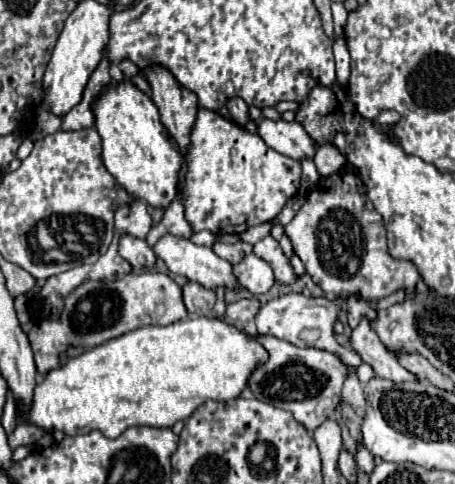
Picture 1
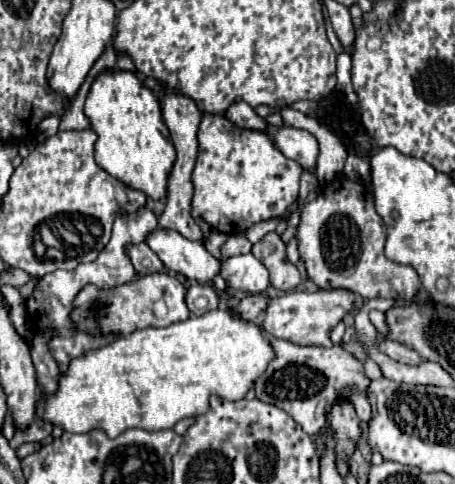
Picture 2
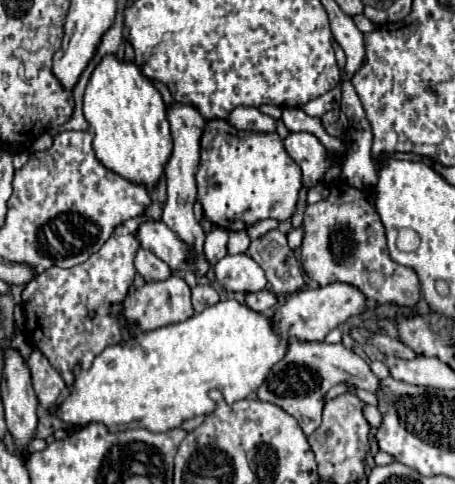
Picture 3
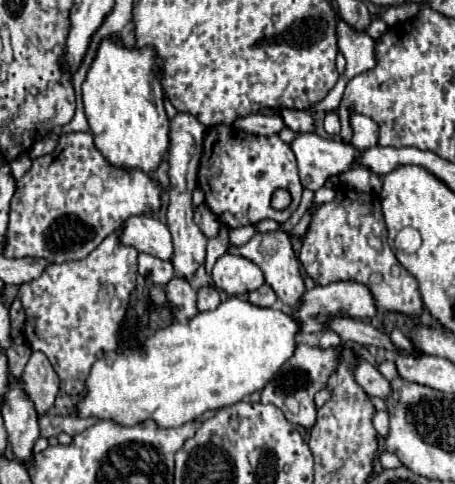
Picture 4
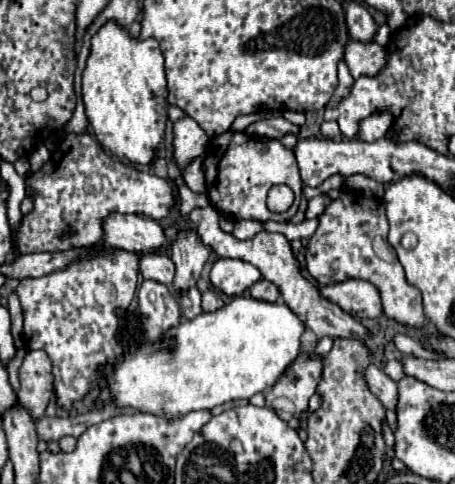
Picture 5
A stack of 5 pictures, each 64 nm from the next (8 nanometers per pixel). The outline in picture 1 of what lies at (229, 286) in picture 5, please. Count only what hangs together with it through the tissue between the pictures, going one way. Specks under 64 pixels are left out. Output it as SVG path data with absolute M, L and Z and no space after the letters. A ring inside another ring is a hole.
M254 254L244 256L244 260L232 264L232 274L236 276L236 282L240 284L240 288L252 294L264 294L276 282L270 264Z

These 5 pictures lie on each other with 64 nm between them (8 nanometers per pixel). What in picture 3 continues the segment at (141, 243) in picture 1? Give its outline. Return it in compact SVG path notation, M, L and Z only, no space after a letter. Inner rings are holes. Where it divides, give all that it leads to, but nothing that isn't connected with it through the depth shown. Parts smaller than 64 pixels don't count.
M140 248L136 254L136 270L138 274L148 282L148 280L166 280L168 276L172 276L172 270L168 268L168 264L164 264L160 258L156 258L152 252Z

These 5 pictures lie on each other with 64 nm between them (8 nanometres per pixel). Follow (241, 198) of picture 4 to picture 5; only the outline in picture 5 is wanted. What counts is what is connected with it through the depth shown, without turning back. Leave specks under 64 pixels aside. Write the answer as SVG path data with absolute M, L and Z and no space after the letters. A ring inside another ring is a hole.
M224 132L216 138L212 138L208 146L208 154L204 160L206 166L206 186L212 206L232 216L234 220L252 218L252 220L274 220L274 222L288 222L300 204L302 198L302 180L298 174L298 164L292 150L286 150L280 140L272 138L260 138L260 136L248 136L246 132ZM286 184L294 192L294 204L290 210L282 214L274 214L266 206L266 194L272 186Z

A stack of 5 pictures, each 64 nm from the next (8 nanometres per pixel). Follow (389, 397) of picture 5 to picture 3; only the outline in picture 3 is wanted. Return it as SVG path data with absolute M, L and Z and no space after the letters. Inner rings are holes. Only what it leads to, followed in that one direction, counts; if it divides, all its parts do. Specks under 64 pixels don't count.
M296 338L290 340L286 356L270 370L268 378L258 390L258 398L262 402L272 402L286 410L290 416L294 416L304 430L306 436L310 436L322 420L322 408L324 408L324 394L338 382L354 384L356 388L368 390L376 394L376 388L380 388L380 378L370 370L370 366L352 350L344 348L342 344L324 344L324 342L300 342Z

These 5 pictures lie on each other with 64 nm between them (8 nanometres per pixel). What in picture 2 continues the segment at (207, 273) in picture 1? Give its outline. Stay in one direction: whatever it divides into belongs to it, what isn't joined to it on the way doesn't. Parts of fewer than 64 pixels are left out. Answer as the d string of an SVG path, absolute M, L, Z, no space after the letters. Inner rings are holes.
M156 228L148 232L144 242L158 254L168 270L180 272L190 280L210 282L220 272L220 260L216 260L202 242L192 242L178 232Z

